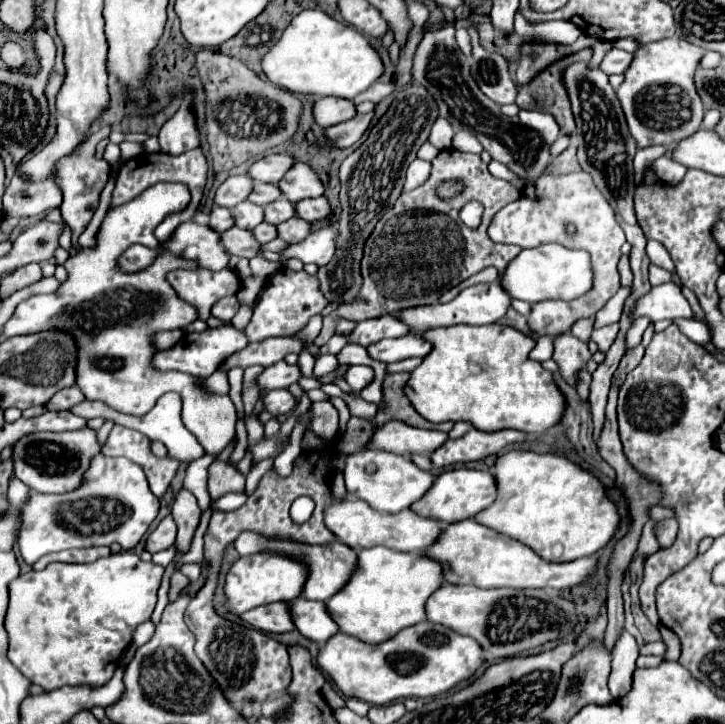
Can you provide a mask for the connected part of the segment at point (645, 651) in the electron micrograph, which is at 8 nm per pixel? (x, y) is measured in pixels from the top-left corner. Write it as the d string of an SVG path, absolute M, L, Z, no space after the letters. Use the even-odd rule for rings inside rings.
M653 641L653 643L645 643L641 647L641 655L665 655L665 643L663 641Z

